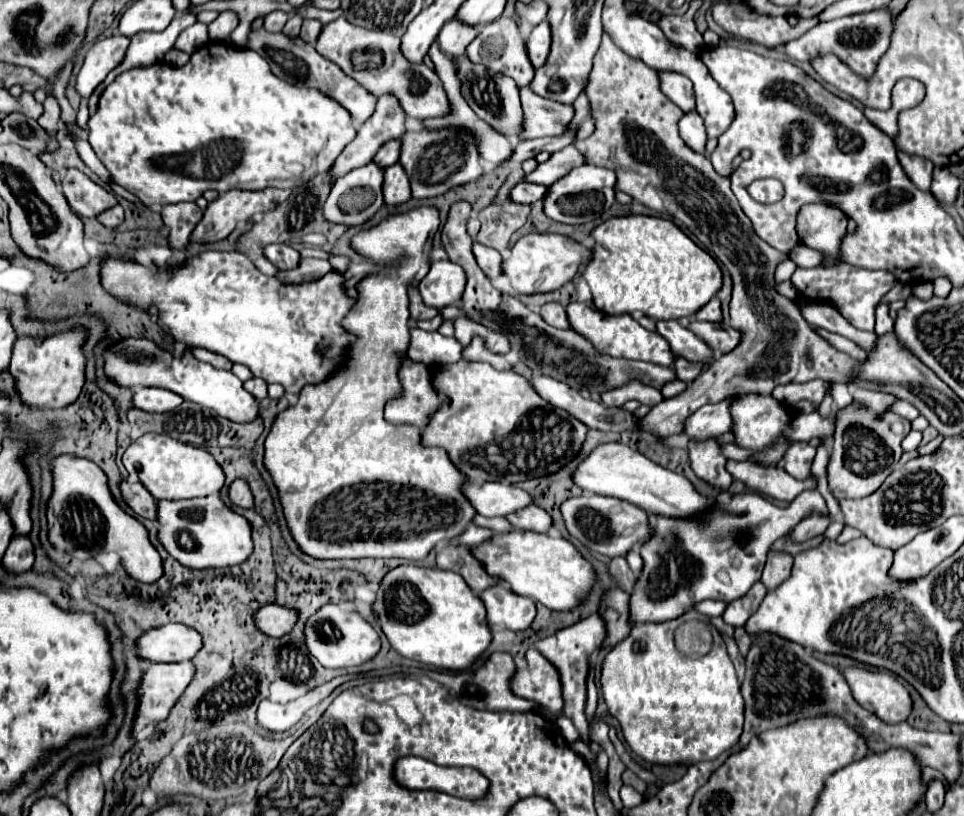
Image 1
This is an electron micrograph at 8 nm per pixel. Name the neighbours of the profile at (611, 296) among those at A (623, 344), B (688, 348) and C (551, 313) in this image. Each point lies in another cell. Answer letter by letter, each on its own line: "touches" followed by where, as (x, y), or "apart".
A: touches (606, 312)
B: touches (668, 319)
C: apart

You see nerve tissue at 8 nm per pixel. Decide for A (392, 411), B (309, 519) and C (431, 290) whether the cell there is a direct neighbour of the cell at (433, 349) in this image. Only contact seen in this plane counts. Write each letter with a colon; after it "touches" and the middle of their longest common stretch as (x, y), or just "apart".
A: touches (419, 362)
B: touches (409, 340)
C: apart

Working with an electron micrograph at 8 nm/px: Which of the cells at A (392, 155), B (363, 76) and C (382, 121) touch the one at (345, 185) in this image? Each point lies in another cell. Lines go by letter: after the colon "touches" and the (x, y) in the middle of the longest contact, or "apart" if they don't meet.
A: touches (378, 164)
B: apart
C: touches (353, 169)

